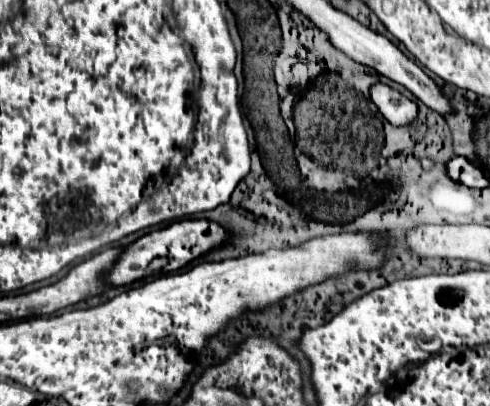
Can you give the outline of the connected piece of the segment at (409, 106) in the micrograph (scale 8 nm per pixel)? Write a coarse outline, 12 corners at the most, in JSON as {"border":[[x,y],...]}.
{"border":[[375,85],[371,99],[393,127],[411,125],[417,105],[389,85]]}

